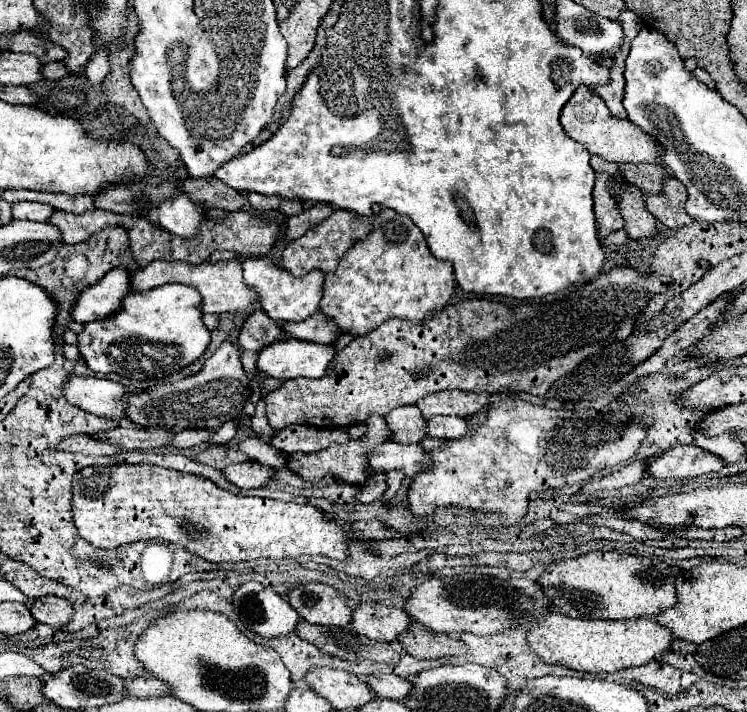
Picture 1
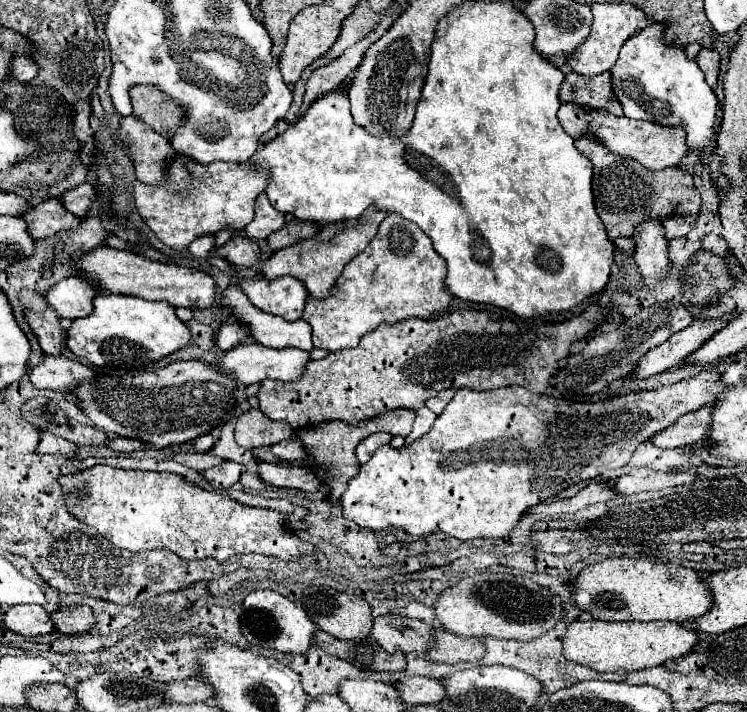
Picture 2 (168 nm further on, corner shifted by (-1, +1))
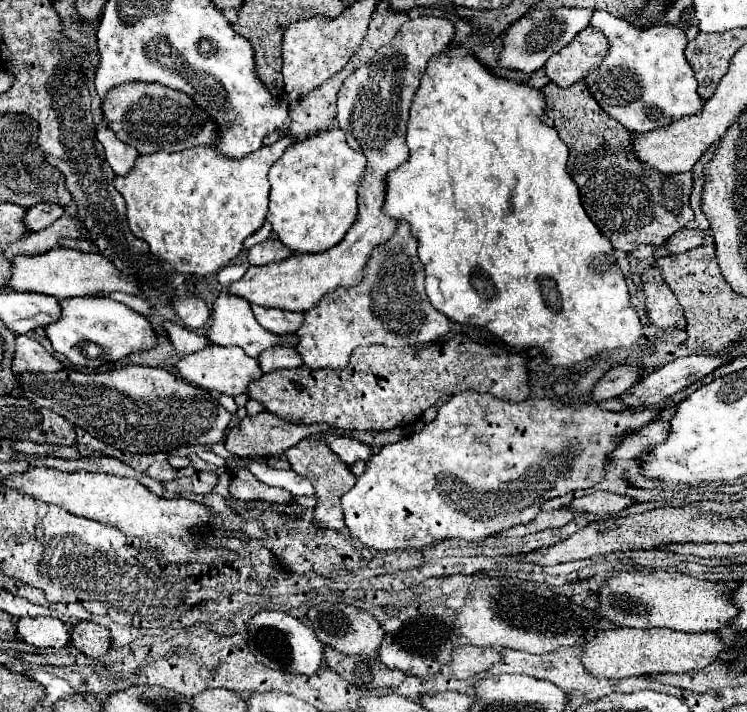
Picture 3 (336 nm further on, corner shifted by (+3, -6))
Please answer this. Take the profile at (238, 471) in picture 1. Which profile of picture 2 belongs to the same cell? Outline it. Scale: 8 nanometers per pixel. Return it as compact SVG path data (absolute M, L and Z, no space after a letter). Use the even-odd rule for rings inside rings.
M222 461L216 467L210 467L202 471L200 475L214 487L214 489L230 489L232 485L238 483L240 475L244 473L244 465L234 463L234 461Z

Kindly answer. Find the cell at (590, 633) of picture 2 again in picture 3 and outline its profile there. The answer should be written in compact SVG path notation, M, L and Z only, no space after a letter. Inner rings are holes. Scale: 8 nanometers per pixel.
M614 628L596 634L582 648L582 666L598 678L626 678L640 674L662 674L662 672L690 672L704 668L716 660L718 652L724 648L722 640L714 632L672 632L668 628Z

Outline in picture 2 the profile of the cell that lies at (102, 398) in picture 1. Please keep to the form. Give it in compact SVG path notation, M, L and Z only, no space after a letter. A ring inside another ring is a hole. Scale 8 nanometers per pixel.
M46 353L44 359L30 371L30 381L34 387L52 389L60 393L70 393L76 381L90 379L90 377L94 377L94 373L90 371L90 367L82 365L80 361L68 359L64 355L54 357Z

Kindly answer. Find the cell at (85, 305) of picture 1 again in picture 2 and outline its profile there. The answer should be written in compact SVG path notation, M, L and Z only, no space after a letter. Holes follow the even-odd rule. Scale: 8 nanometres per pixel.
M68 277L50 287L44 295L46 303L60 315L62 319L78 319L92 313L92 299L98 289L82 277Z

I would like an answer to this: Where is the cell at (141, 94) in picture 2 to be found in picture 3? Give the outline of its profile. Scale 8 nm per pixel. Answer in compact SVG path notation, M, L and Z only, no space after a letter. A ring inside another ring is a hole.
M126 82L112 88L102 100L102 112L108 126L116 132L118 140L134 146L140 154L154 152L182 152L200 144L214 144L216 126L192 102L190 96L146 82Z

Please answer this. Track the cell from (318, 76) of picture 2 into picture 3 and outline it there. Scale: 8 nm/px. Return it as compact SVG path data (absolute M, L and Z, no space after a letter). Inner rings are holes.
M282 136L272 146L262 146L242 160L222 158L212 150L212 146L194 146L174 154L162 152L162 154L140 156L128 176L114 180L116 190L126 200L126 216L130 230L138 238L148 242L150 252L154 256L166 260L180 274L200 274L200 276L216 274L242 250L244 238L254 234L254 230L258 230L266 220L268 194L270 194L268 170L272 162L278 160L290 144L294 144L294 138ZM156 160L166 160L158 168L158 172L156 172ZM216 222L222 222L222 226L212 226Z

